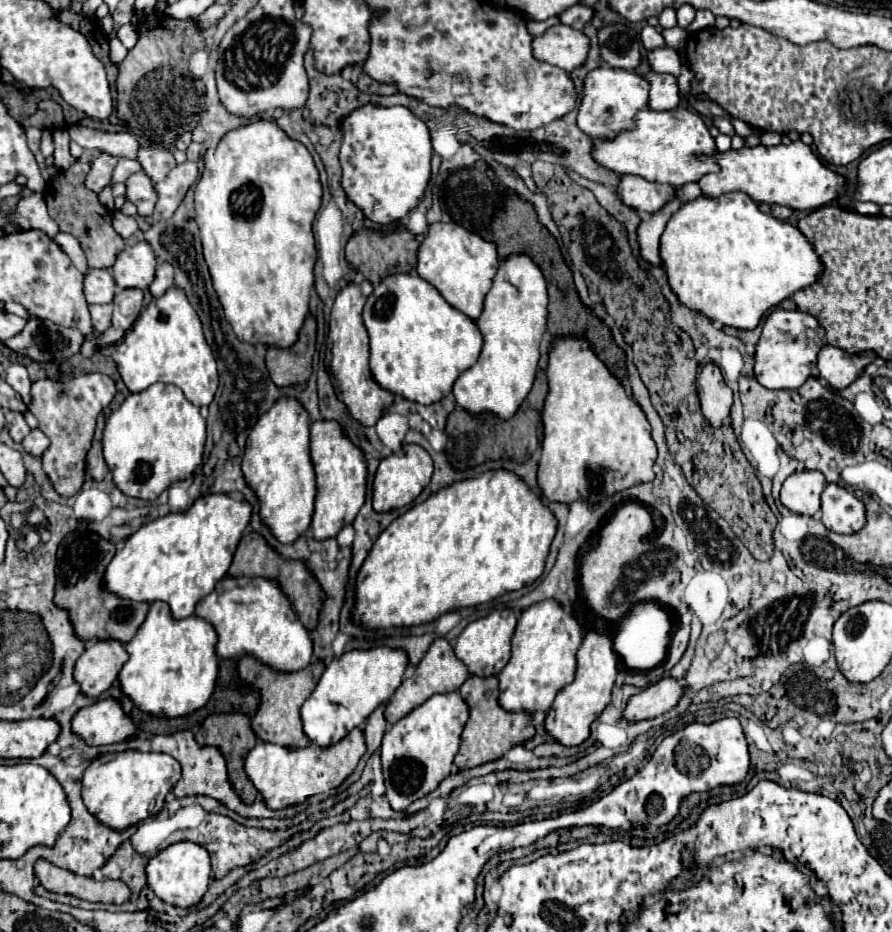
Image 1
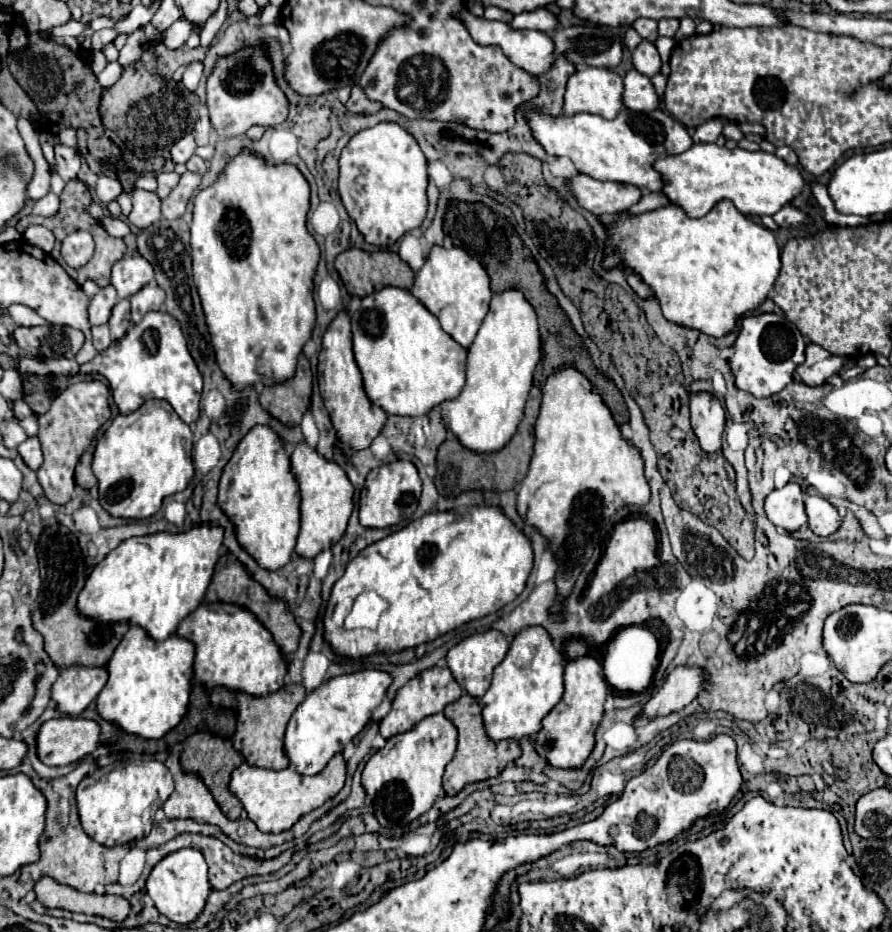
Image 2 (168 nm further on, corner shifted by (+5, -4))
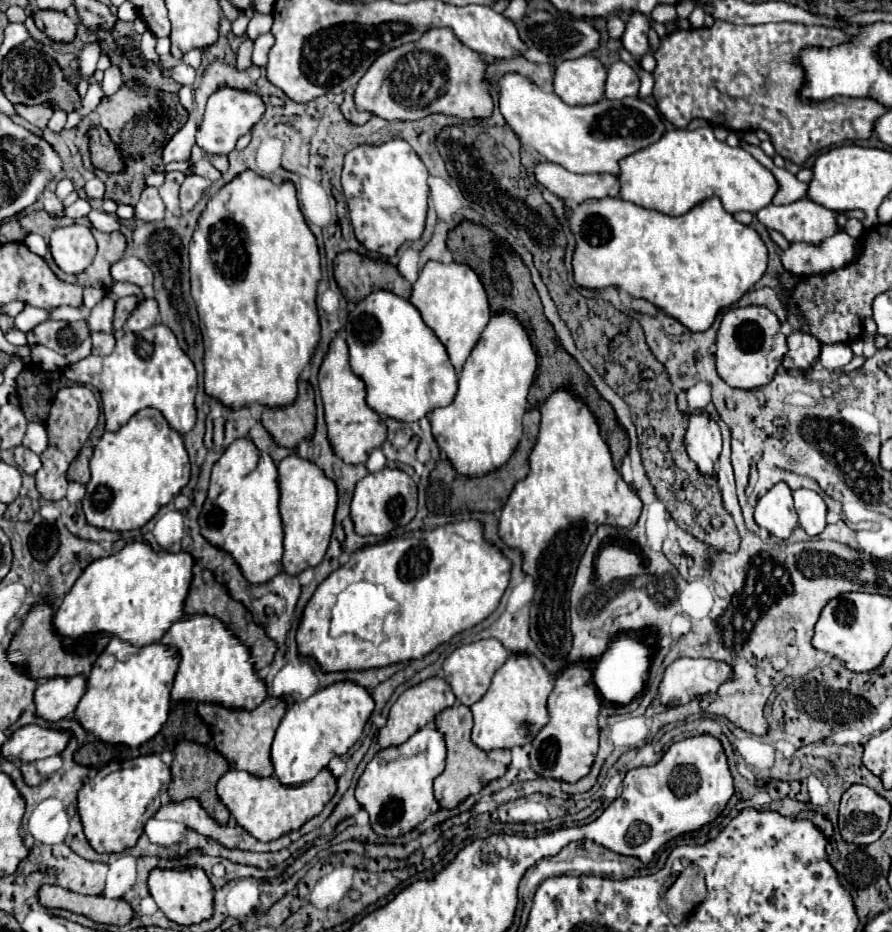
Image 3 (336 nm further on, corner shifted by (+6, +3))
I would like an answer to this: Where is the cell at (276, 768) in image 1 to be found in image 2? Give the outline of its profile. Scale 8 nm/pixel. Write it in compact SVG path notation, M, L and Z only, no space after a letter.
M341 754L333 756L327 768L315 776L301 776L291 766L285 770L267 770L267 768L253 768L249 764L241 764L231 774L229 790L239 798L243 804L247 818L257 824L261 832L285 832L289 830L301 816L309 814L311 810L323 806L331 800L345 784L345 760Z

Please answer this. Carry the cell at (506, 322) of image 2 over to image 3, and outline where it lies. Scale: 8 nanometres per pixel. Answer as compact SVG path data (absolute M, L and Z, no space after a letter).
M500 311L494 313L482 331L476 347L472 349L470 357L464 363L464 369L460 371L458 377L458 393L454 401L448 407L438 407L434 409L428 419L432 423L432 433L440 445L440 449L446 451L448 459L452 461L454 469L458 473L490 473L498 467L502 467L512 451L516 449L520 437L522 437L522 415L526 411L526 397L528 389L534 381L538 357L536 351L530 343L530 337L518 319L516 313L510 311Z

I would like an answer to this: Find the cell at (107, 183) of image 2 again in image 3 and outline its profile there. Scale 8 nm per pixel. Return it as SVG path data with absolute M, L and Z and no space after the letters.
M94 177L94 179L90 179L90 181L86 183L84 191L86 191L86 195L88 195L88 197L92 197L92 199L104 199L106 185L104 185L98 177Z

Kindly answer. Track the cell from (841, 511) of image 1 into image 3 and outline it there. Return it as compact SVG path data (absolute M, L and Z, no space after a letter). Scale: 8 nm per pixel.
M798 489L794 495L794 507L798 511L800 527L810 535L816 537L826 527L826 503L824 499L810 489Z

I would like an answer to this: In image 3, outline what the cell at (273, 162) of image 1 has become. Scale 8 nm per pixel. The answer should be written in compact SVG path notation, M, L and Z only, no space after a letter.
M246 169L218 189L202 211L190 241L190 279L204 339L206 395L218 397L232 409L254 401L260 405L290 405L296 399L298 377L320 339L316 309L320 253L300 211L294 183L276 185L268 177Z

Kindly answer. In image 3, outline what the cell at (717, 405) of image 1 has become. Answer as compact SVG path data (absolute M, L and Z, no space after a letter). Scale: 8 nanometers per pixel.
M698 411L688 417L688 431L686 431L686 451L690 459L698 465L700 473L712 475L714 473L714 461L720 455L722 439L720 439L720 427L716 421L710 419L708 413Z

